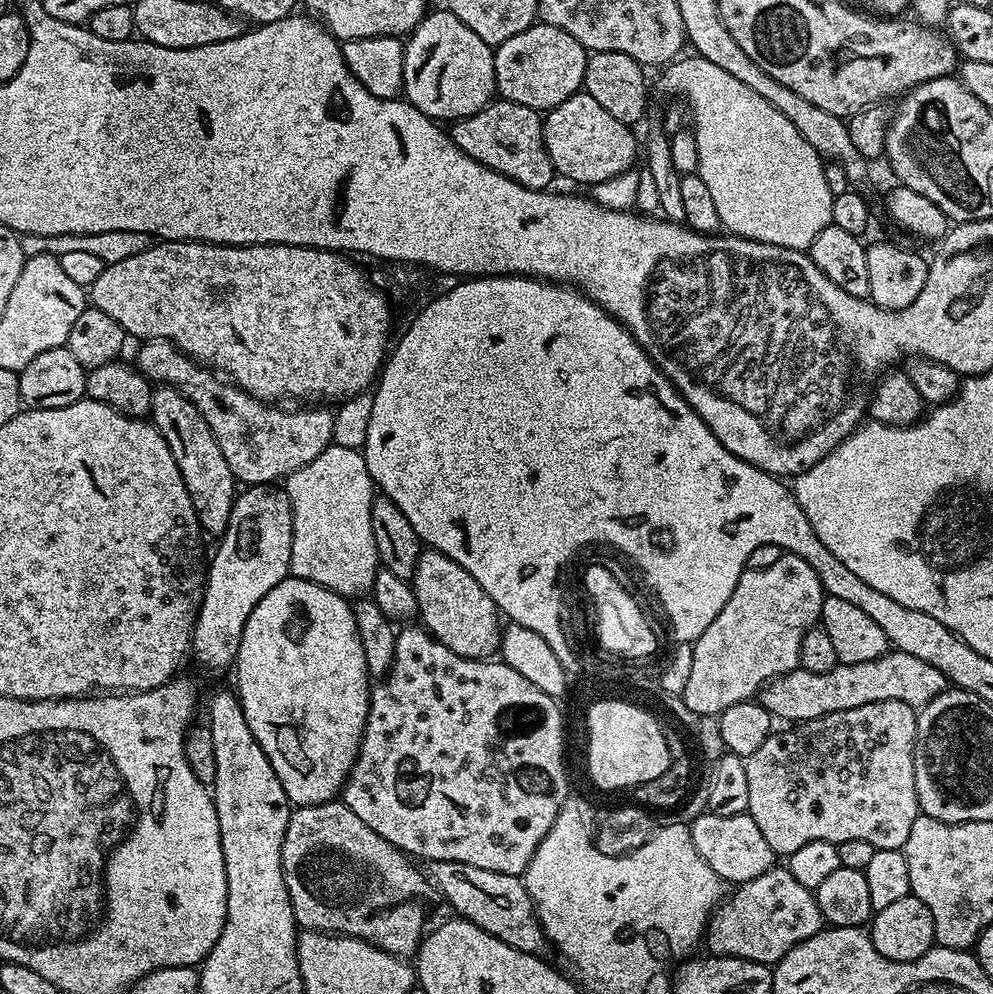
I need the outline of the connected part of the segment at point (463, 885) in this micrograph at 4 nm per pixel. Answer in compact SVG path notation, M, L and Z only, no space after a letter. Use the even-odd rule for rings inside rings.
M430 860L423 865L422 871L428 877L429 884L437 893L444 895L444 900L453 908L457 917L468 920L474 926L486 930L494 938L506 942L523 952L533 954L543 953L546 937L544 927L536 917L536 908L532 904L530 894L526 890L523 879L520 876L502 874L494 870L482 870L482 866L466 866L466 862L442 862L441 860Z

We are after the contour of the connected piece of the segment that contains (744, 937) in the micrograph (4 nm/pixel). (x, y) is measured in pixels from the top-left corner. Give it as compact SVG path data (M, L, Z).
M774 866L758 878L739 885L732 897L721 899L706 929L707 951L714 956L737 956L775 966L794 946L826 927L816 893L802 886L787 866Z

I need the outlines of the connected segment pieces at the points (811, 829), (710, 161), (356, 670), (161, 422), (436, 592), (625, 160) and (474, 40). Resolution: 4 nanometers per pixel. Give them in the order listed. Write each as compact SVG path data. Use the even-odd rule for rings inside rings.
M866 702L854 710L834 710L834 714L773 731L744 762L750 789L747 813L758 822L758 830L773 852L787 858L806 842L838 845L853 838L870 842L876 849L903 849L906 838L910 838L910 826L921 815L914 790L916 714L917 709L906 706L906 702Z
M697 54L688 55L673 60L671 64L663 69L663 72L668 80L684 80L684 92L688 95L688 104L692 107L692 120L696 123L694 131L698 142L698 174L702 178L702 182L706 182L706 187L710 189L710 195L714 197L714 206L718 209L718 218L721 225L731 235L741 236L747 240L766 242L767 244L782 246L799 252L811 249L814 238L823 228L827 228L832 223L833 195L830 186L826 186L825 161L816 153L816 148L810 146L810 142L806 142L806 138L802 138L802 134L798 134L794 122L790 122L790 118L786 118L786 114L782 114L780 109L776 109L765 98L762 98L761 94L756 94L745 83L738 81L726 70L722 70L721 67L714 66L706 58Z
M289 575L288 579L278 582L278 586L274 586L274 590L270 590L270 594L266 594L266 598L258 602L258 606L254 606L254 614L246 618L246 630L242 630L242 642L238 646L236 655L235 672L236 685L234 688L239 695L242 710L246 714L246 722L254 738L258 738L266 758L270 758L270 766L274 766L274 774L278 774L278 782L282 782L282 790L286 790L289 801L293 805L303 806L305 804L326 804L330 800L337 799L341 795L344 783L348 780L348 775L352 773L356 759L360 757L360 743L364 737L370 695L366 654L362 654L362 642L358 638L358 626L354 622L352 604L338 593L331 592L329 588L323 588L309 580Z
M156 386L152 390L150 420L162 434L166 446L170 446L174 462L178 462L182 482L190 494L201 529L213 538L223 536L232 507L236 504L238 481L232 477L230 466L226 466L226 458L222 458L214 430L210 430L202 410L198 410L198 406L194 406L194 402L190 402L190 398L183 396L175 386Z
M425 547L421 551L411 578L416 595L416 611L423 627L432 633L432 639L442 642L454 654L471 660L483 660L497 655L502 635L501 613L495 602L474 582L474 578L454 558L446 558L438 550Z
M583 90L566 98L566 102L562 102L556 108L547 109L543 121L544 141L550 154L550 162L561 177L564 175L566 179L573 180L576 184L593 186L606 182L615 175L629 171L636 160L636 152L638 156L638 140L636 144L636 136L632 133L635 131L629 125L618 122L618 118L612 117L606 110L602 110L602 106L598 106L598 102L594 102L594 98L590 98L590 94Z
M429 11L404 46L403 95L437 122L455 122L478 114L497 95L493 45L482 42L452 12Z

